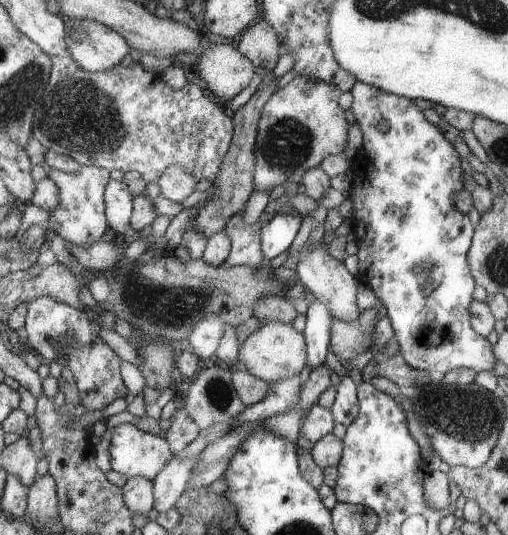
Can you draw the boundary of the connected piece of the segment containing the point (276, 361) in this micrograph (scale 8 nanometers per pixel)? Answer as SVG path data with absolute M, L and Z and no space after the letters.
M267 323L262 325L243 341L239 351L239 365L245 367L245 371L267 383L281 382L285 379L299 375L306 367L307 354L304 335L295 329L294 325L285 323Z

